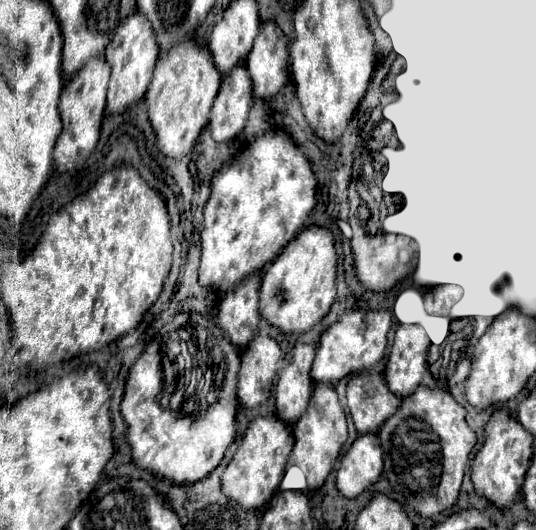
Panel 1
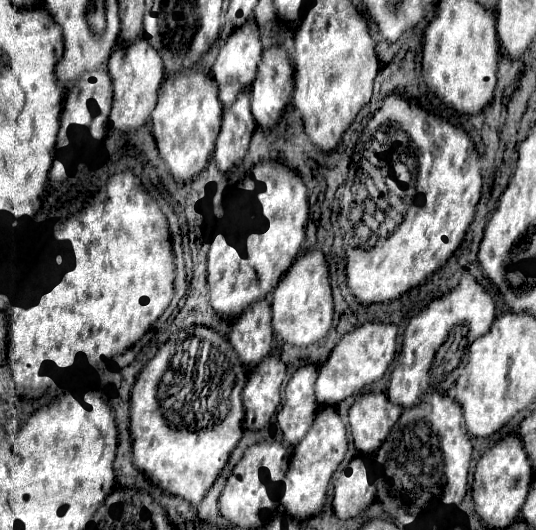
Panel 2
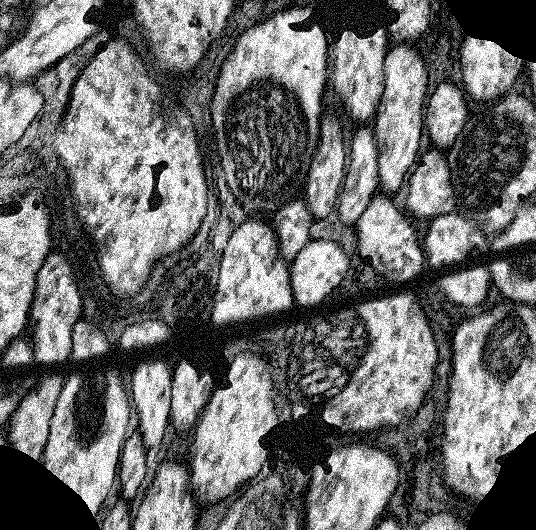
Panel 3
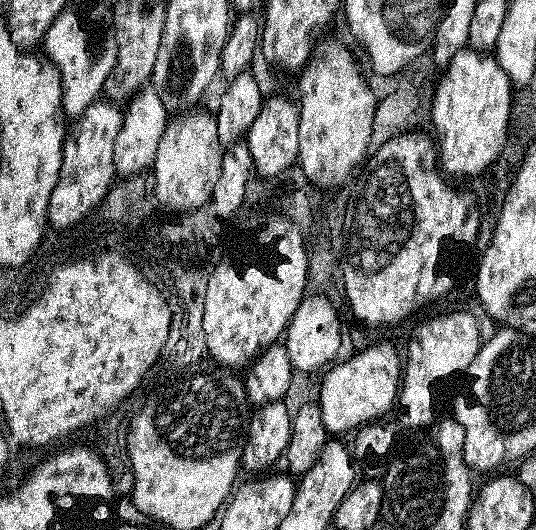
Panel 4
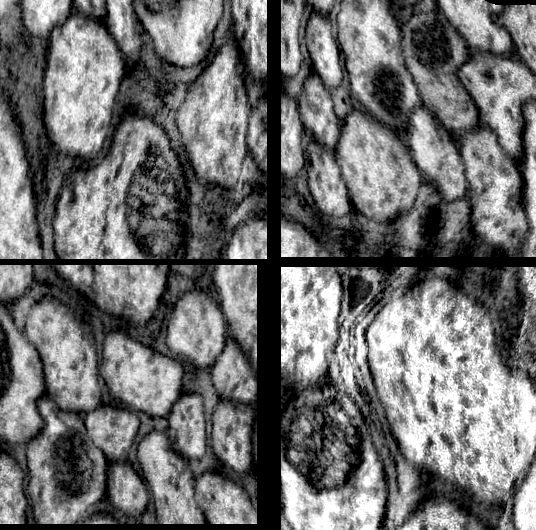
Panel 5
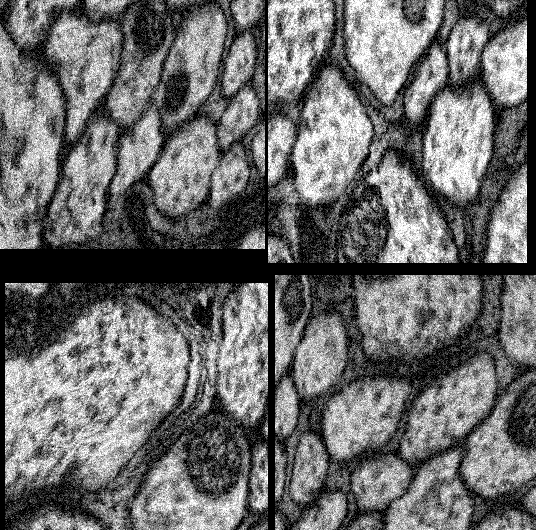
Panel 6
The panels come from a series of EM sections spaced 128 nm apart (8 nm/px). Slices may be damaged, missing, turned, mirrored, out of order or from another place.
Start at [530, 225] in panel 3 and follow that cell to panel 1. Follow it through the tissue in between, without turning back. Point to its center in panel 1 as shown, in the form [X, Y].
[508, 355]

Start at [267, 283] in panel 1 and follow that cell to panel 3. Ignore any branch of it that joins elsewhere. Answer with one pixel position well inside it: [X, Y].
[317, 270]

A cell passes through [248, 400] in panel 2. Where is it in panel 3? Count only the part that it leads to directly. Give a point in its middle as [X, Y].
[324, 177]

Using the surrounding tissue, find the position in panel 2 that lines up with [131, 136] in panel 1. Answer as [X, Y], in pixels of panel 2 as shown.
[135, 142]

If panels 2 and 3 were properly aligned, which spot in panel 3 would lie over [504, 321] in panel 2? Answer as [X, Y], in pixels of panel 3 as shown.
[505, 295]

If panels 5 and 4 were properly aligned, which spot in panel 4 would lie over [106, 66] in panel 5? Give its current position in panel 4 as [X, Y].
[455, 106]

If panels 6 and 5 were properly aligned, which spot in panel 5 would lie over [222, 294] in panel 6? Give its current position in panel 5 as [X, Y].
[339, 277]

